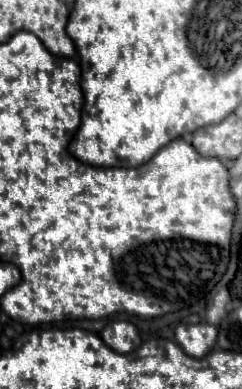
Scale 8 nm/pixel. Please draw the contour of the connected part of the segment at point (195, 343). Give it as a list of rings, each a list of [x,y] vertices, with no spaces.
[[[208,323],[198,325],[178,325],[176,327],[176,341],[186,351],[186,355],[192,355],[194,359],[202,359],[216,347],[218,329]]]

